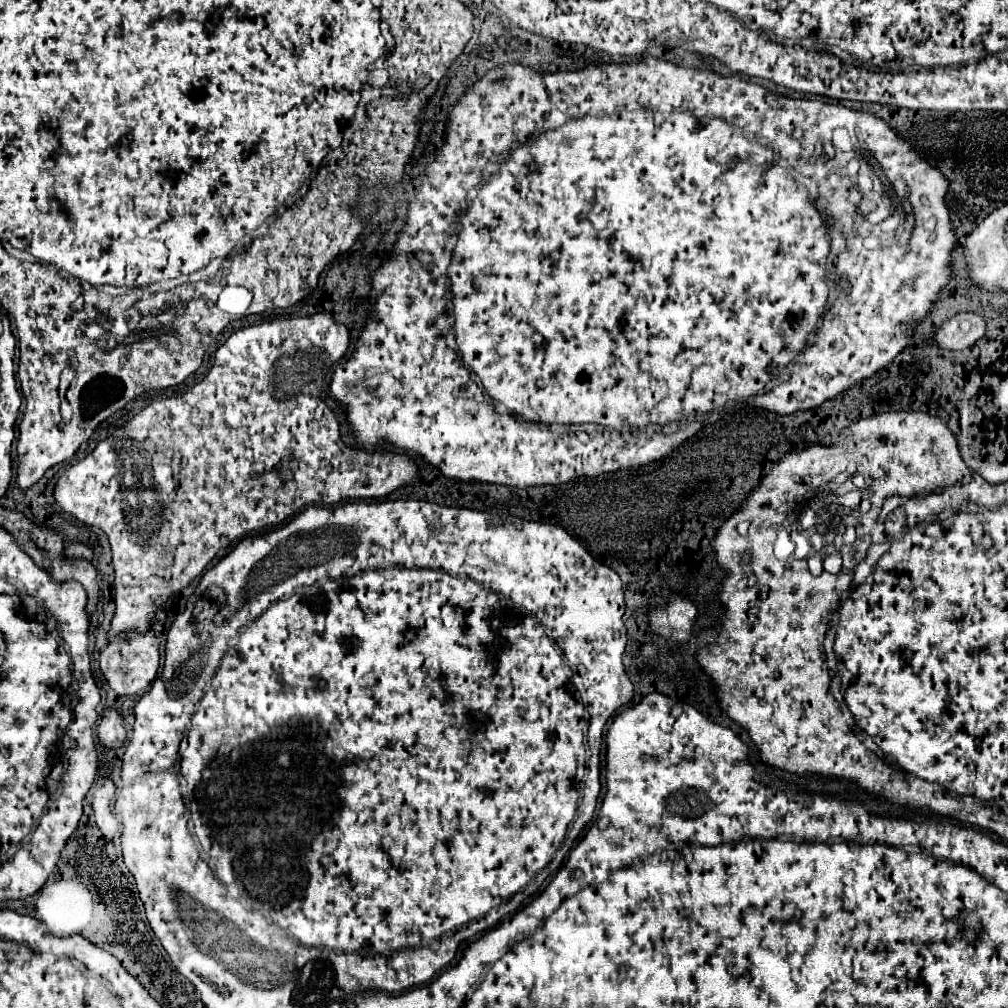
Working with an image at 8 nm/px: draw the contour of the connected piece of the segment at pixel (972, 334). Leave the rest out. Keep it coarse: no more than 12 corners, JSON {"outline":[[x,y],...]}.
{"outline":[[959,313],[937,329],[941,349],[961,351],[987,333],[981,315]]}

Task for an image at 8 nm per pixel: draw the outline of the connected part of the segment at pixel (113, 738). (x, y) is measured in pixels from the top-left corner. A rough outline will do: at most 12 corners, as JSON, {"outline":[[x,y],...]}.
{"outline":[[107,707],[97,727],[103,747],[119,749],[125,741],[125,719]]}

